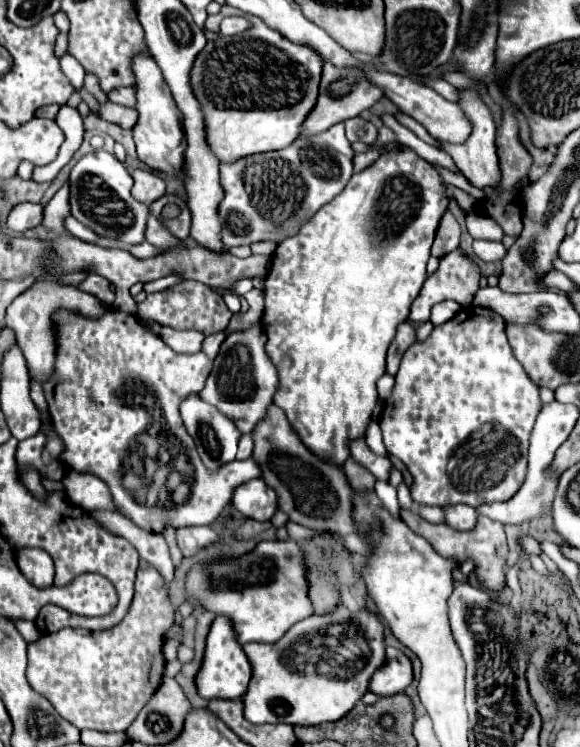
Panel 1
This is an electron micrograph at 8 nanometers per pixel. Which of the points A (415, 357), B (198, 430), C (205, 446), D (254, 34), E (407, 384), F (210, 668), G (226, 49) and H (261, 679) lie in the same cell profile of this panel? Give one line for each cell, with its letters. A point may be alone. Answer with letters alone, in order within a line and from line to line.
A E
B C
D G
F
H

